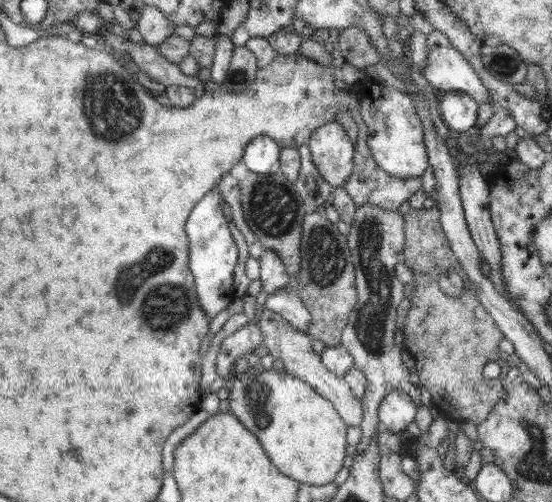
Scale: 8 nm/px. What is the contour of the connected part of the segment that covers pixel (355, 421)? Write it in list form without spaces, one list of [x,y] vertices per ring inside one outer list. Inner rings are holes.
[[[266,308],[261,313],[258,322],[261,336],[263,336],[263,345],[269,349],[269,353],[274,359],[281,359],[284,363],[284,369],[289,374],[299,378],[301,381],[305,381],[317,393],[325,397],[349,427],[359,427],[364,417],[362,401],[354,395],[350,385],[342,377],[331,373],[324,366],[321,356],[313,351],[312,339],[306,333],[295,330],[288,321],[285,321],[275,311]]]

